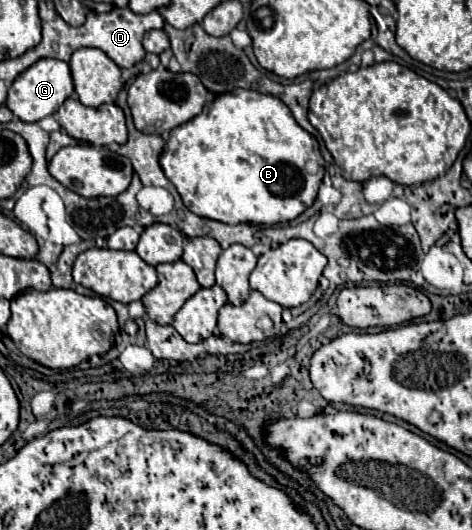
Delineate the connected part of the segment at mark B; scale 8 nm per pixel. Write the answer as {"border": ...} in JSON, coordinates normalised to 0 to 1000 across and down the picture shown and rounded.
{"border":[[[504,168],[500,179],[458,179],[449,194],[432,198],[419,221],[360,247],[360,262],[339,292],[343,323],[386,368],[390,387],[424,409],[470,417],[483,425],[581,425],[619,417],[640,406],[669,379],[674,353],[686,334],[682,315],[674,319],[674,326],[657,330],[648,323],[653,304],[674,304],[678,311],[686,308],[674,266],[653,247],[644,247],[623,228],[623,221],[614,221],[614,206],[606,206],[606,198],[589,191],[589,183],[521,168]]]}

